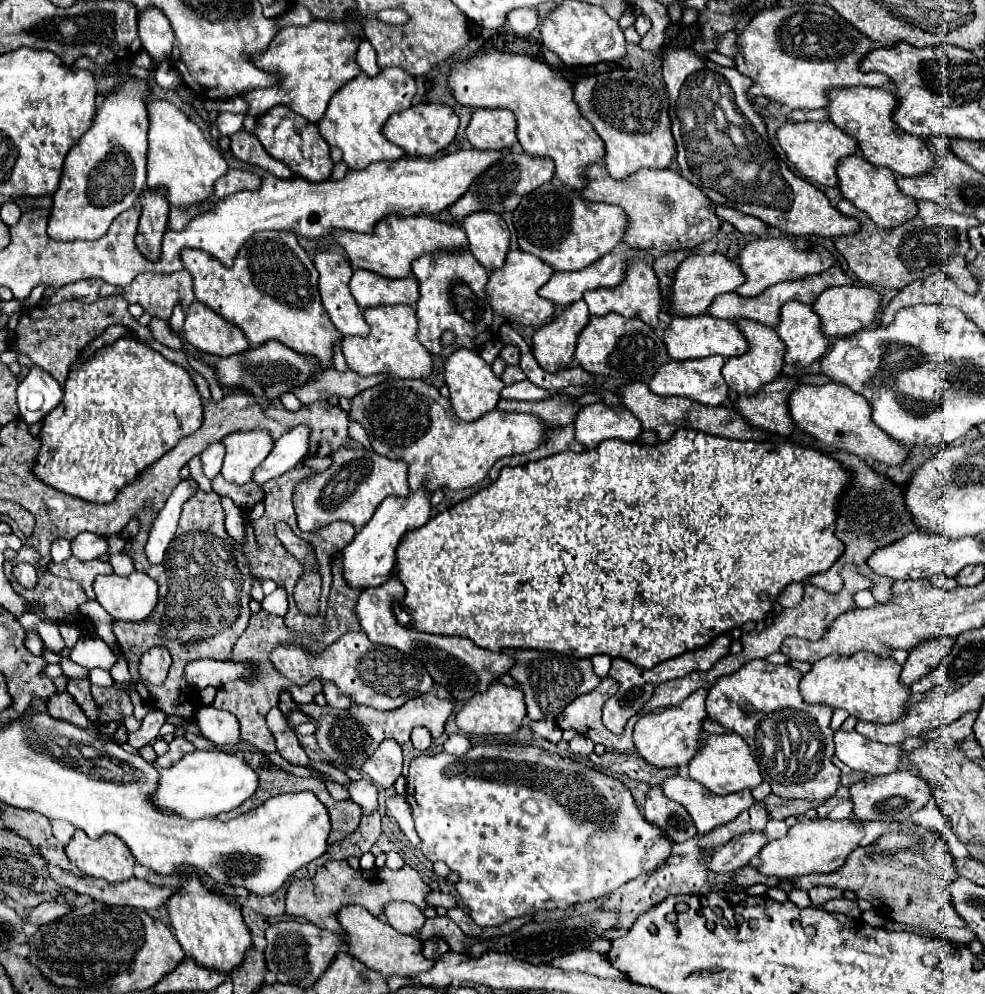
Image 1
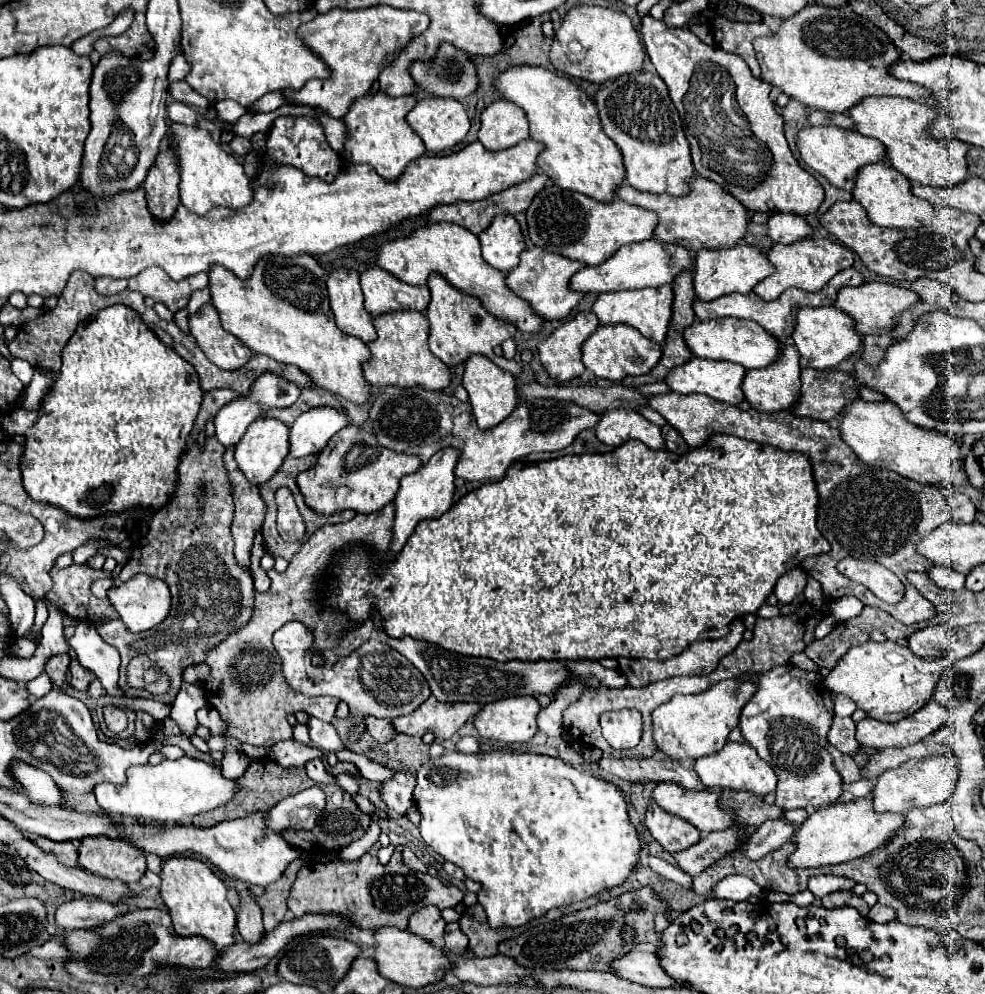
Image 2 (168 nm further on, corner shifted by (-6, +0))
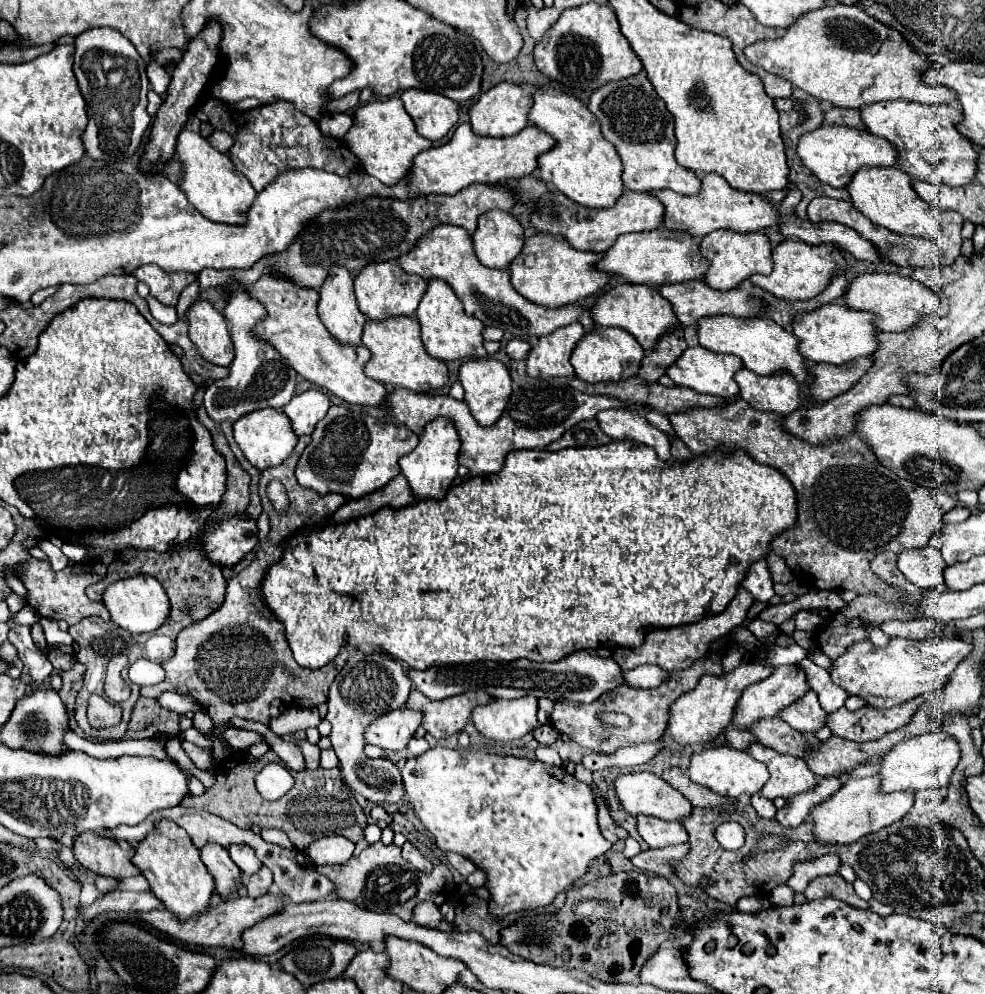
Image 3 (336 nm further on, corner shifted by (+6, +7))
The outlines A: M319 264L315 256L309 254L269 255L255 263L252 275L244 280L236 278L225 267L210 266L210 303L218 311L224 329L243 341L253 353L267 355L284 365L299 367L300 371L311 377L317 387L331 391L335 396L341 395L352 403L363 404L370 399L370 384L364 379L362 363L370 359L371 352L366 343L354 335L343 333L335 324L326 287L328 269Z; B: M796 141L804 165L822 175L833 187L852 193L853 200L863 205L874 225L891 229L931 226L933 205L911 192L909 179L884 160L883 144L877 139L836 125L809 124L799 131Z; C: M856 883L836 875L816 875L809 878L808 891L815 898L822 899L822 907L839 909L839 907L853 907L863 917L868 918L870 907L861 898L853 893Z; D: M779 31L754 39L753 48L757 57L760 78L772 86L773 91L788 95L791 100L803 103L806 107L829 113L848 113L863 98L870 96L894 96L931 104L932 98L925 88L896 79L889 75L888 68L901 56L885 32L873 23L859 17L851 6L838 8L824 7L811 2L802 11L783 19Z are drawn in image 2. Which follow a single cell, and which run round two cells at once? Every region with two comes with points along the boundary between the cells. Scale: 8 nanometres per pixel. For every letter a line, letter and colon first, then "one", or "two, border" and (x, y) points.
A: one
B: two, border (884, 161), (879, 160), (864, 164), (856, 172), (854, 184), (850, 192)
C: two, border (851, 890), (835, 890), (821, 898)
D: one

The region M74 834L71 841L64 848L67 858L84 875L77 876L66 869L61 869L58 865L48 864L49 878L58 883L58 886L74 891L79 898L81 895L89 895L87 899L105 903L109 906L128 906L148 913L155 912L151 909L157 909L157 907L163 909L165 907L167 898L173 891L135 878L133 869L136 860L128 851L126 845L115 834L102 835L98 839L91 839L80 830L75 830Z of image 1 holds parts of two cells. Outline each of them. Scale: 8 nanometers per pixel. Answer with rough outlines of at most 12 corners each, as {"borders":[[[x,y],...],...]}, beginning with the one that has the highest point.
{"borders":[[[80,830],[64,847],[85,876],[109,883],[134,877],[136,860],[115,834]],[[48,864],[48,875],[77,897],[148,913],[172,890],[134,877],[109,883]]]}

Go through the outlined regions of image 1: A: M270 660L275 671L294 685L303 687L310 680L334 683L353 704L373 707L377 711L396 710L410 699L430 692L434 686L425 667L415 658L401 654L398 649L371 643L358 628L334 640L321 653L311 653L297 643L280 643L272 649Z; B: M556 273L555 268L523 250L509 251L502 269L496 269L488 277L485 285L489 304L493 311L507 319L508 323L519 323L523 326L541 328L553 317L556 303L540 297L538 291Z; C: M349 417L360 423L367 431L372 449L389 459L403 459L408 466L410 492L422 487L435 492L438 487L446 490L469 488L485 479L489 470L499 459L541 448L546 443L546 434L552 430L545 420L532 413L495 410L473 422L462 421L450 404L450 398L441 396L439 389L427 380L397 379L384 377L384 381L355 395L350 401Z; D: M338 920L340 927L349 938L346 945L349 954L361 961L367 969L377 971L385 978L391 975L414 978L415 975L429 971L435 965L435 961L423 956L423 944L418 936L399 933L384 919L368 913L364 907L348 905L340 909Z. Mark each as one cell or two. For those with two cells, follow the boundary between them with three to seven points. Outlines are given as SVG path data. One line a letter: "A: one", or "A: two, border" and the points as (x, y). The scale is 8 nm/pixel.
A: one
B: one
C: one
D: one

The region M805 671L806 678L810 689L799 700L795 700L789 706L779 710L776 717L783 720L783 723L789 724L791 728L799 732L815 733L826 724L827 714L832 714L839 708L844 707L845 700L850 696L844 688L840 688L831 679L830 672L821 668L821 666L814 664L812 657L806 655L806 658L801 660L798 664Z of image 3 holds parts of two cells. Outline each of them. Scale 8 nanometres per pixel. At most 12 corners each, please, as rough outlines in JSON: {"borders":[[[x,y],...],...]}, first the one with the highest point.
{"borders":[[[812,657],[798,664],[827,714],[850,696]],[[818,694],[806,695],[776,717],[799,732],[815,733],[827,713]]]}

